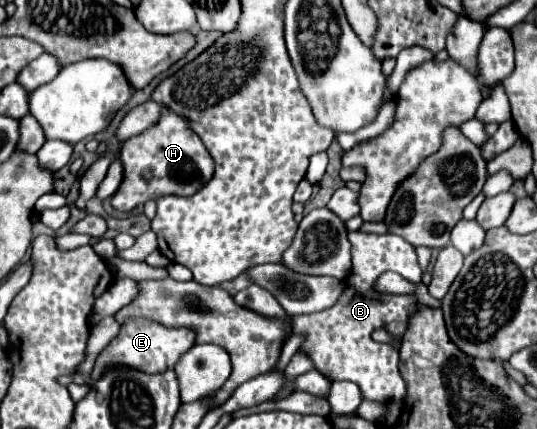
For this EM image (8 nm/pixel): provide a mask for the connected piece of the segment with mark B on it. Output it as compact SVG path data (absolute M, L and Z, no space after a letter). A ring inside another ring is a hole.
M351 231L351 255L353 269L347 277L347 285L341 293L341 299L325 311L311 315L295 315L293 332L305 335L299 350L304 351L317 363L323 375L329 375L333 381L353 381L361 387L365 399L405 399L405 381L399 373L399 351L387 343L373 343L373 329L385 327L389 333L403 337L407 329L407 317L415 311L417 299L411 295L383 295L373 289L375 279L385 271L395 271L401 277L421 283L421 269L417 263L415 247L399 235L375 235L363 231Z

